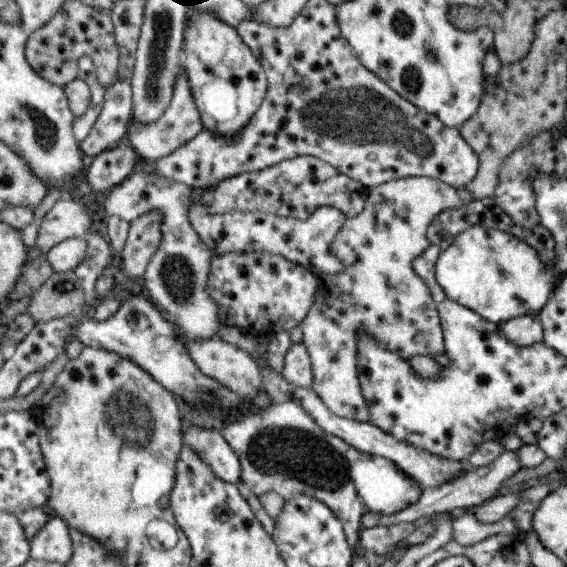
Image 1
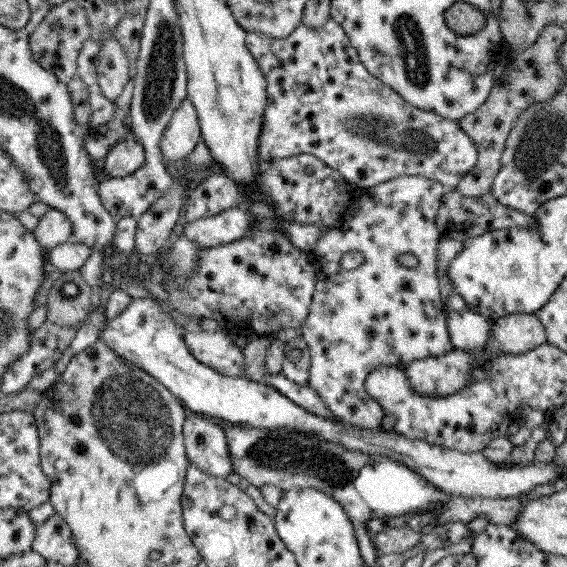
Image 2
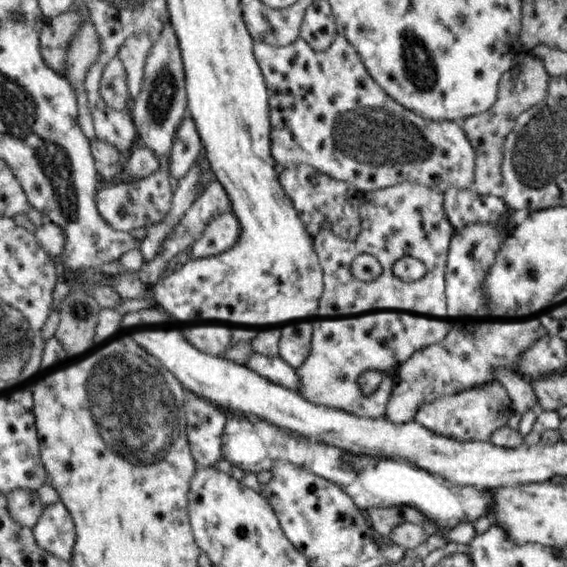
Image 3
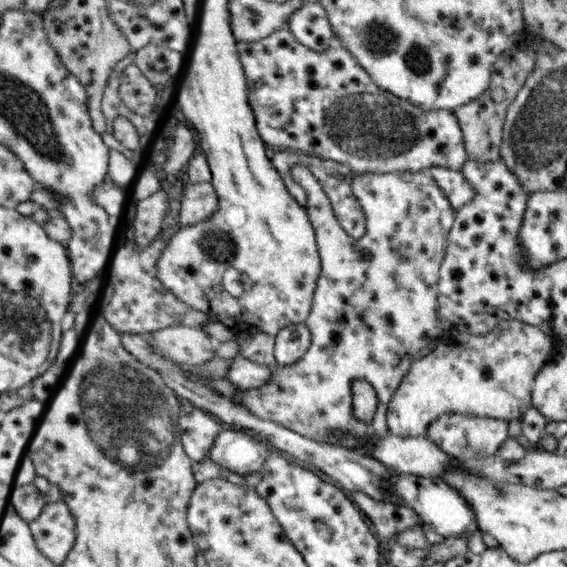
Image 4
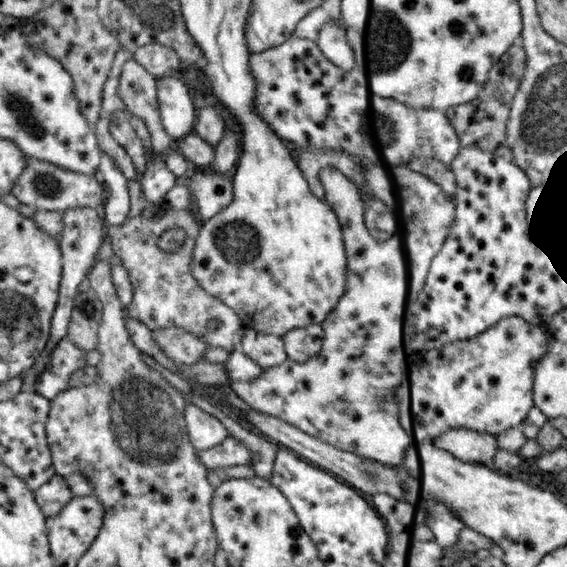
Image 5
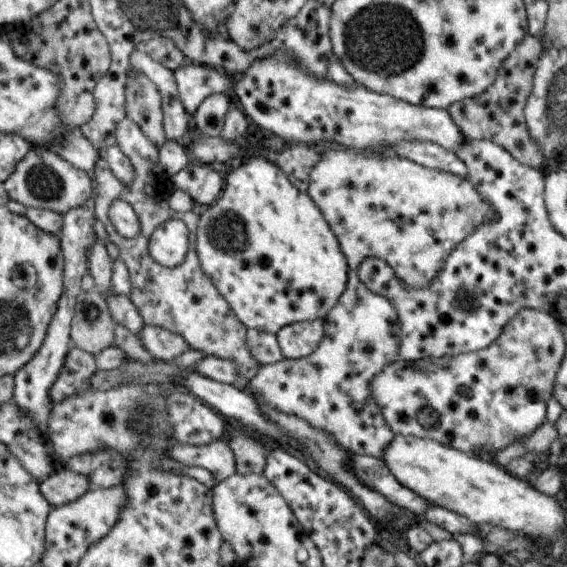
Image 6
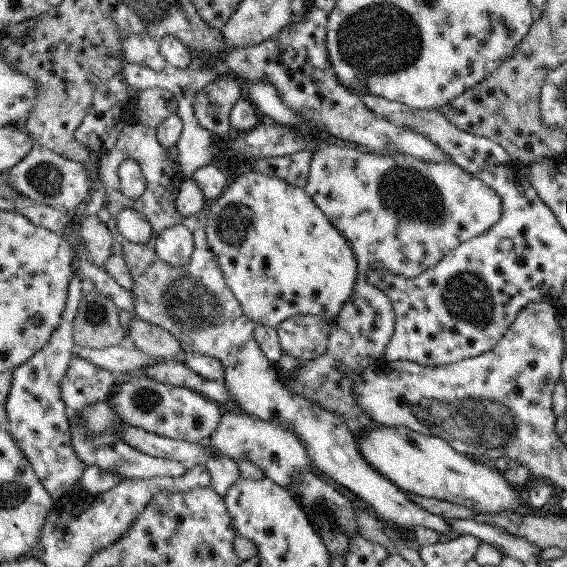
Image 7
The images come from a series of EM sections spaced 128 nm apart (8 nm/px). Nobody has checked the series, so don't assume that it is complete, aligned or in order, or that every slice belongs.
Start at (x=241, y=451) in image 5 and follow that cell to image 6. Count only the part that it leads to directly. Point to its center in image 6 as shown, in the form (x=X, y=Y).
(x=217, y=459)

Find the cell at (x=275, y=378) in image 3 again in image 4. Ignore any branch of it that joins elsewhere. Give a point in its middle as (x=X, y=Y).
(x=244, y=374)

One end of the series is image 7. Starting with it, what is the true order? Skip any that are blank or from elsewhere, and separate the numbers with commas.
7, 6, 5, 4, 3, 2, 1

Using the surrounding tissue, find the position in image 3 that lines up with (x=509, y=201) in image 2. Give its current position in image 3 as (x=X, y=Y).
(x=510, y=208)

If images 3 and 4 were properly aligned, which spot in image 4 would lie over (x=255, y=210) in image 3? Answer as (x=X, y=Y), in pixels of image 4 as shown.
(x=241, y=193)

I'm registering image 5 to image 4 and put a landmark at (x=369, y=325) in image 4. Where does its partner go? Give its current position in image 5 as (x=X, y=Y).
(x=384, y=328)

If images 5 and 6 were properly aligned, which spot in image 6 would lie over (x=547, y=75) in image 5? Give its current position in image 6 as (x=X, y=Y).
(x=553, y=75)

